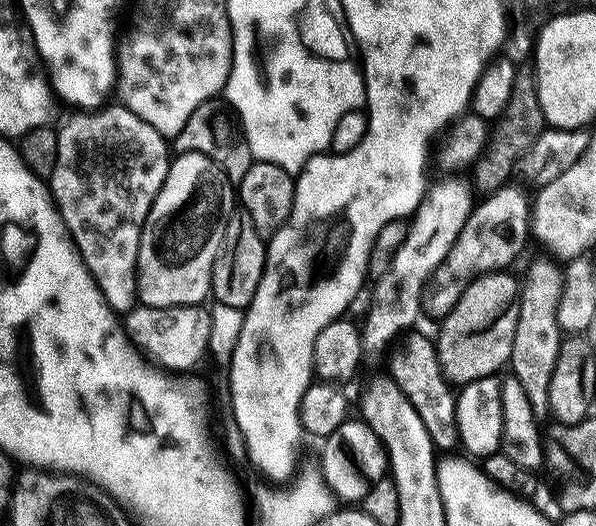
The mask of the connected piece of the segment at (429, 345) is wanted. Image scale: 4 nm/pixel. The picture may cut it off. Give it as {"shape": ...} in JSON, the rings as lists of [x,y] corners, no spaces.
{"shape":[[[409,332],[403,338],[404,346],[401,349],[393,348],[392,362],[389,363],[387,372],[392,382],[410,399],[414,411],[418,413],[418,419],[426,427],[426,431],[433,446],[440,451],[452,451],[457,448],[458,434],[456,432],[456,397],[454,389],[446,380],[444,373],[440,370],[440,358],[434,341],[423,337],[420,333]]]}

